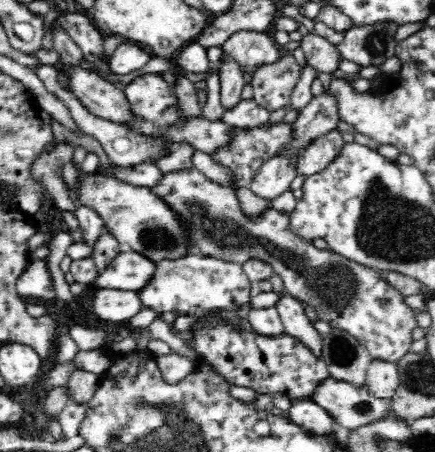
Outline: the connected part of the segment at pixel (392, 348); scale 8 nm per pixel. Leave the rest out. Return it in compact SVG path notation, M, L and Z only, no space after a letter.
M196 167L190 171L164 173L162 180L152 189L173 205L178 216L188 221L188 225L193 226L194 254L220 257L224 261L240 264L256 258L270 264L274 273L282 277L287 293L300 300L302 304L315 309L317 318L326 321L332 328L342 329L354 336L360 345L366 348L373 360L396 363L411 350L412 330L418 327L417 312L403 302L405 297L392 289L392 286L388 286L378 275L377 269L356 264L328 249L318 250L311 242L297 238L288 231L288 213L270 208L265 212L264 219L254 220L252 223L246 215L242 215L242 211L238 210L236 193L212 182Z

